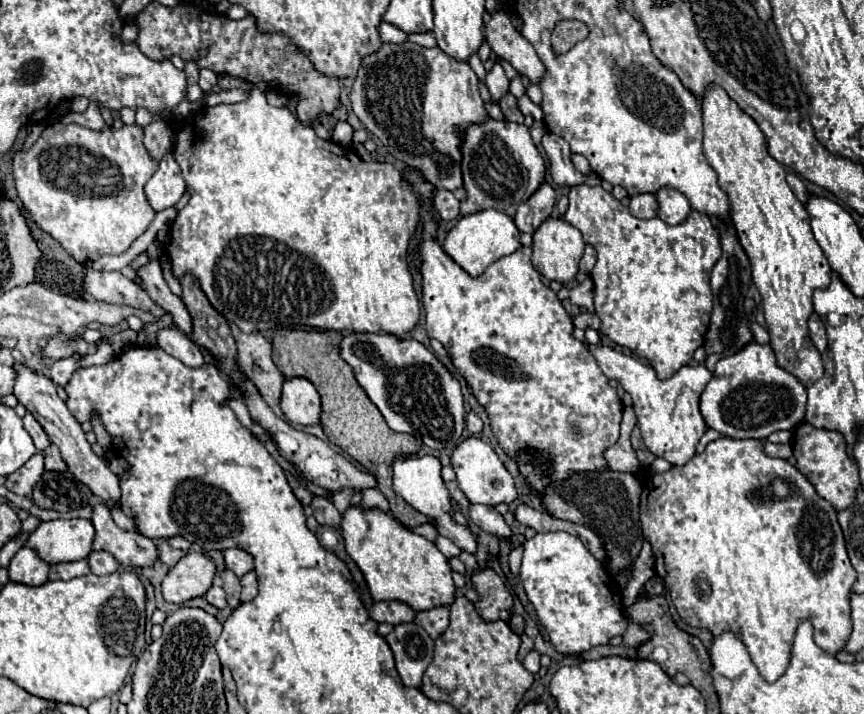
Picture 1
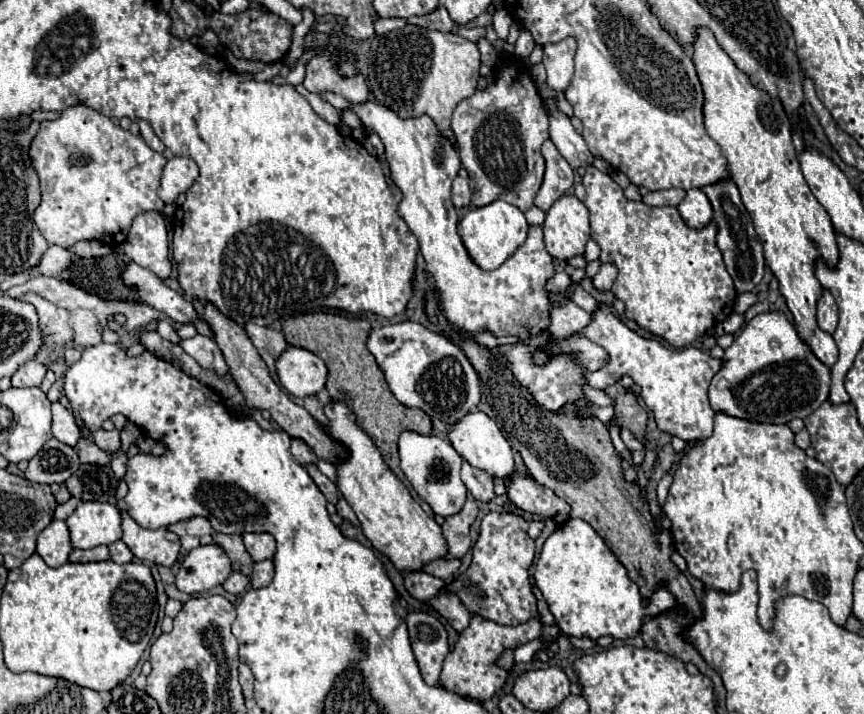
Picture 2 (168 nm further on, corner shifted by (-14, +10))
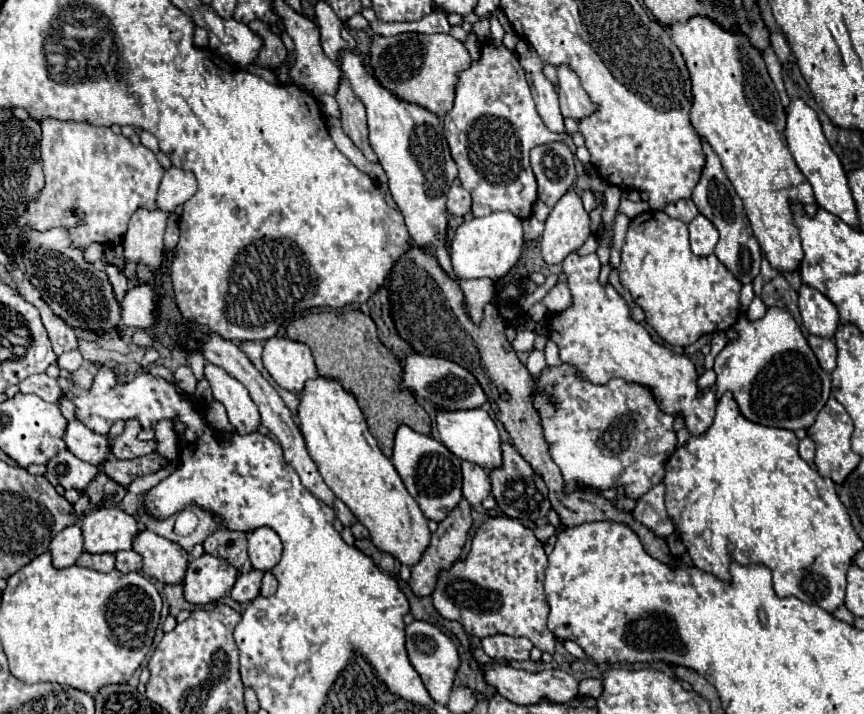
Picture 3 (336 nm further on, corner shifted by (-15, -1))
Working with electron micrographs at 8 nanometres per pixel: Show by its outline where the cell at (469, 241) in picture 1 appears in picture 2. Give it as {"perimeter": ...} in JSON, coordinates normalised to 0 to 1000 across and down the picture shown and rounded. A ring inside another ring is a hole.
{"perimeter":[[[572,282],[560,290],[549,290],[530,312],[530,326],[535,332],[535,340],[544,363],[556,377],[563,380],[576,377],[609,338],[609,324],[611,324],[611,310],[606,298],[586,282]]]}

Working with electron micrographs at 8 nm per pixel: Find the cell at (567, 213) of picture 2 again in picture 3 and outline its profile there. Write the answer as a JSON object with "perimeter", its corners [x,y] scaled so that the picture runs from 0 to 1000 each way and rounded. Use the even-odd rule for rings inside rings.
{"perimeter":[[[659,266],[631,308],[626,356],[633,370],[649,370],[661,353],[668,353],[684,331],[682,300],[675,294],[668,269]]]}

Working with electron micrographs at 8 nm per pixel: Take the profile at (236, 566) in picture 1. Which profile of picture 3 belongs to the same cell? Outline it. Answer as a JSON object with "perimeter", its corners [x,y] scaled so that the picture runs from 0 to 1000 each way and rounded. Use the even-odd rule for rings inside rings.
{"perimeter":[[[297,739],[288,748],[288,782],[295,798],[314,798],[325,784],[325,756],[314,739]]]}

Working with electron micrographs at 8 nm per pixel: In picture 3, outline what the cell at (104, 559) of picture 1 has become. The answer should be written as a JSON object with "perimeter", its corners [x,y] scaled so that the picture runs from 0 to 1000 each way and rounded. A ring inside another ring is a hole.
{"perimeter":[[[149,770],[149,773],[135,773],[133,782],[135,782],[135,798],[138,801],[147,804],[147,801],[163,798],[163,779],[159,773],[154,773],[154,770]]]}

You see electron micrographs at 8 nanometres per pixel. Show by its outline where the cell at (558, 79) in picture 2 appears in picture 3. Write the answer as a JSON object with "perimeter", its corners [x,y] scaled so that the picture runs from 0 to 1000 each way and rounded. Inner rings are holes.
{"perimeter":[[[647,90],[645,109],[647,109],[647,143],[649,143],[652,162],[666,165],[666,168],[682,162],[689,154],[689,146],[682,140],[679,129],[672,123],[672,115],[668,104],[661,98],[661,92]]]}

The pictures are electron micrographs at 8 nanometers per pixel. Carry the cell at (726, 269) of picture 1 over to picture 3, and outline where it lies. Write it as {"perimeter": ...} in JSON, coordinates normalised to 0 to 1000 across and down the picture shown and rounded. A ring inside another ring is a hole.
{"perimeter":[[[814,199],[814,210],[818,218],[816,235],[814,235],[814,246],[809,252],[809,258],[802,266],[800,280],[804,283],[804,289],[809,291],[809,297],[821,305],[825,311],[825,317],[832,322],[832,339],[828,345],[828,359],[839,370],[839,375],[858,395],[858,398],[869,398],[876,384],[878,384],[878,373],[881,373],[881,350],[878,350],[878,339],[869,325],[867,308],[862,303],[858,277],[853,275],[851,263],[846,261],[844,249],[839,246],[839,238],[834,232],[832,218],[823,210],[823,204],[818,199]]]}

